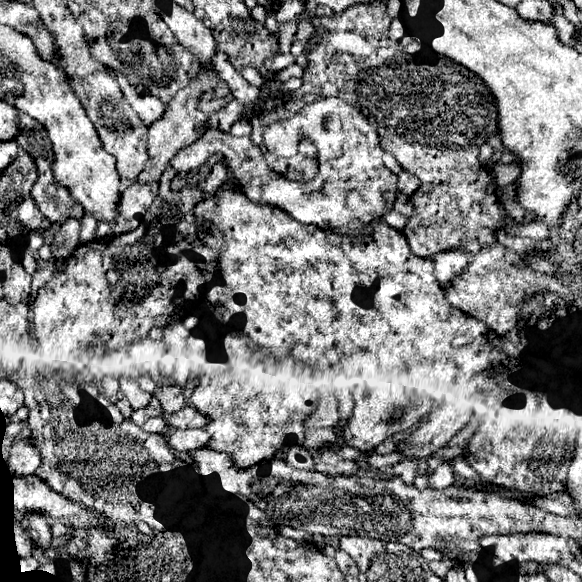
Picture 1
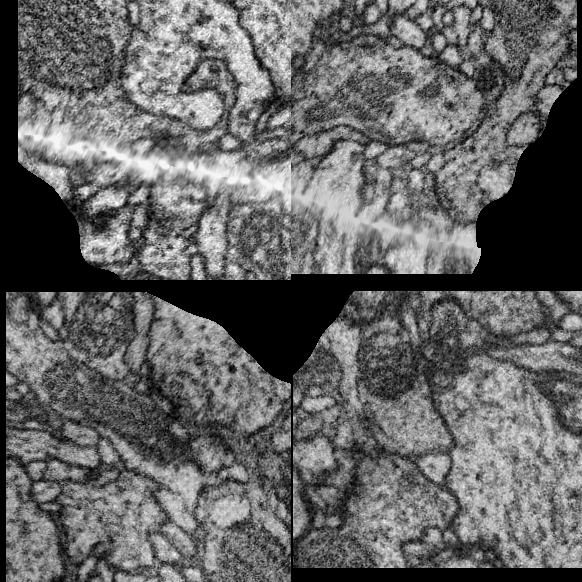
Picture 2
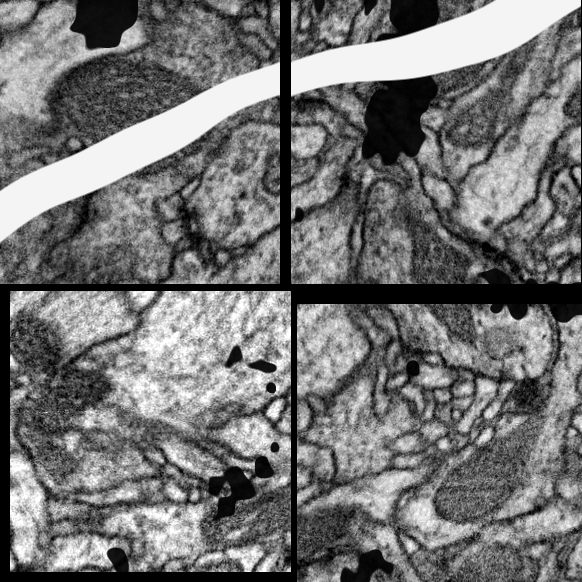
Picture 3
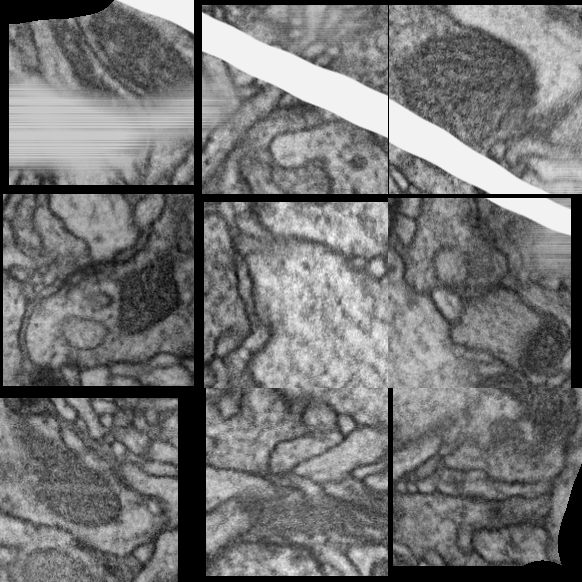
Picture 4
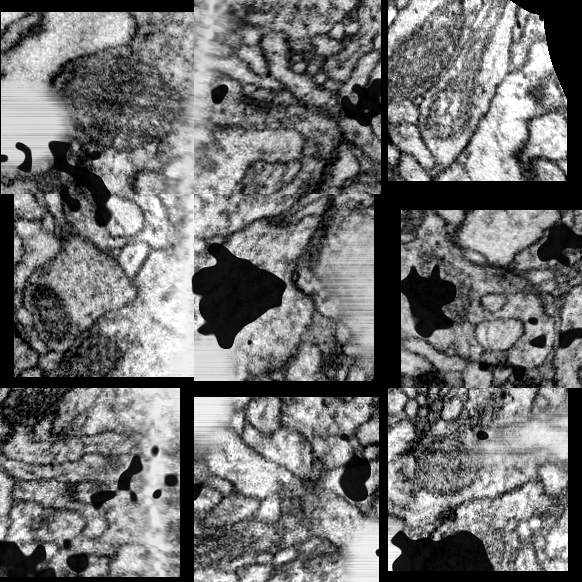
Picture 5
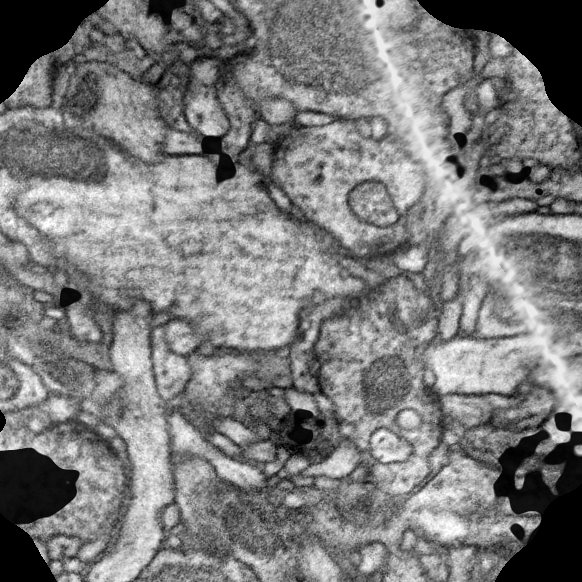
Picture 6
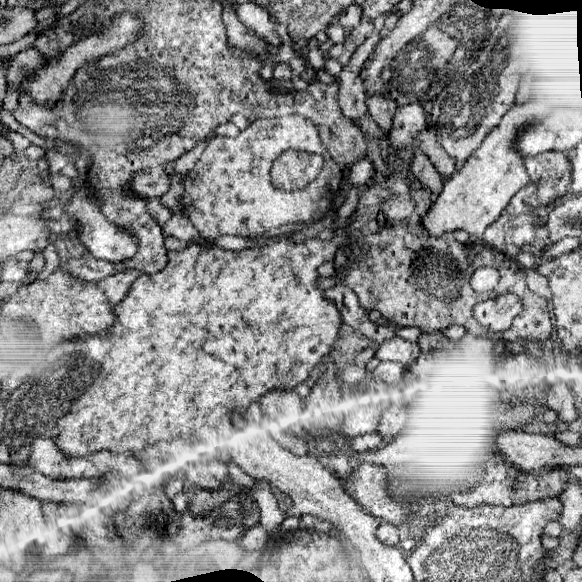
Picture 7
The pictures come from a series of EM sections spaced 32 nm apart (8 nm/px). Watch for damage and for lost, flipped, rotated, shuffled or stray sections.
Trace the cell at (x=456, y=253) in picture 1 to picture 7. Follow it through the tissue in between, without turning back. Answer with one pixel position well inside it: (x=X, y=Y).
(x=116, y=286)

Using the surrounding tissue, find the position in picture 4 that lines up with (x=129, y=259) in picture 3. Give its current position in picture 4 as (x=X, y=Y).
(x=439, y=262)

